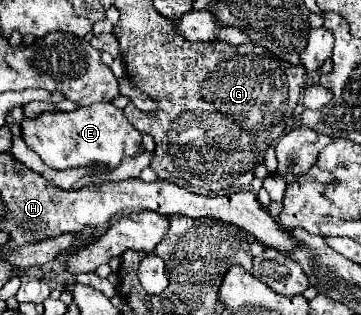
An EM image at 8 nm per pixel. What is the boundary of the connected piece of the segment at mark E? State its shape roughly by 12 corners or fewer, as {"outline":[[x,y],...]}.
{"outline":[[113,103],[23,119],[53,169],[115,169],[143,135]]}

